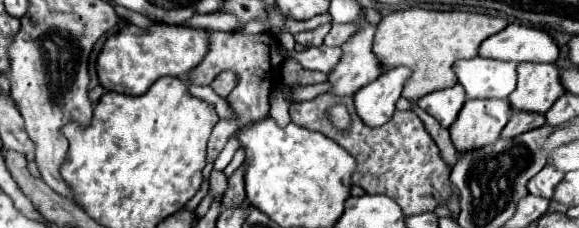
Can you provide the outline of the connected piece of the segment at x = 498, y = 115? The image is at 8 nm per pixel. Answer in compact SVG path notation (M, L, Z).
M467 100L449 128L457 154L497 142L509 120L509 112L507 100Z

